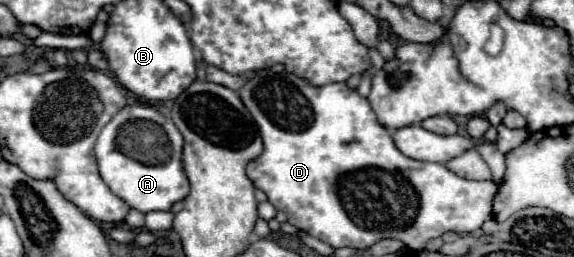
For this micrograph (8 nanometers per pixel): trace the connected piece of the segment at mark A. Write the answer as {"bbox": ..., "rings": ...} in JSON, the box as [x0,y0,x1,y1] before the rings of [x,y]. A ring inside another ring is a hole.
{"bbox":[95,106,189,212],"rings":[[[125,106],[101,130],[95,156],[99,174],[109,190],[139,212],[171,210],[171,206],[189,194],[189,182],[183,174],[183,136],[159,110],[151,106]]]}

